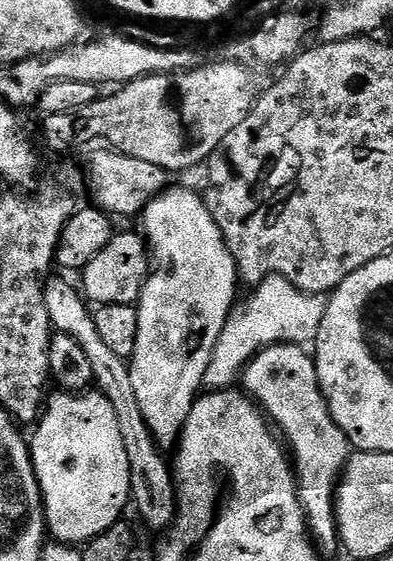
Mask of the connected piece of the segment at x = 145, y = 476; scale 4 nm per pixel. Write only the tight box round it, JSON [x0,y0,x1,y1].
[44,279,177,529]

